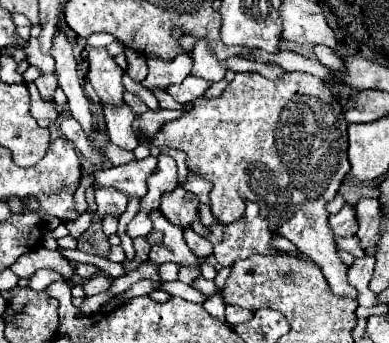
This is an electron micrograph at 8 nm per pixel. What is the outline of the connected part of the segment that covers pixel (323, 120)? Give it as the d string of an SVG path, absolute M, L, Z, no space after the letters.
M236 73L234 81L222 91L220 97L216 97L216 99L204 99L204 97L200 97L198 101L192 103L190 111L186 111L178 121L170 121L168 125L164 125L164 127L154 135L152 141L154 141L154 145L158 145L158 147L170 145L170 147L174 147L174 149L184 151L184 153L188 155L186 165L188 165L192 171L196 171L198 175L206 177L206 179L214 185L212 193L210 193L210 199L212 199L212 213L214 213L216 219L220 219L220 221L230 221L230 223L232 223L232 221L236 221L236 219L242 217L242 213L244 213L244 199L258 203L262 215L264 215L264 217L268 219L268 223L270 223L270 229L274 229L274 233L278 233L278 235L290 239L308 259L312 259L312 261L322 269L322 273L324 273L324 277L326 277L326 281L328 281L328 285L330 285L330 289L332 289L334 295L358 299L358 291L348 283L348 277L346 277L348 265L338 257L338 249L336 249L334 239L332 239L332 229L328 227L328 211L326 211L326 203L338 193L338 187L342 185L346 173L350 171L348 153L346 153L346 151L348 151L346 127L348 127L348 123L346 123L346 119L344 119L344 113L342 113L340 103L334 99L332 91L324 85L324 81L322 81L320 77L314 77L314 75L308 75L308 73L290 73L286 79L270 81L270 79L266 79L266 77L258 75L258 73Z

